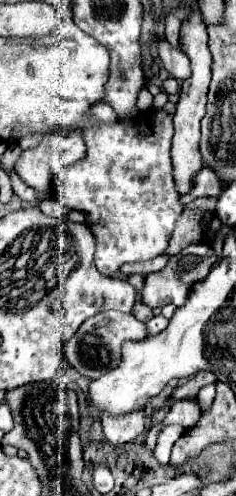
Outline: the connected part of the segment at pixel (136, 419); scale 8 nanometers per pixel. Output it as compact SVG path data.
M137 409L137 413L127 413L125 417L105 417L101 415L103 433L109 443L129 443L145 431L145 409Z

